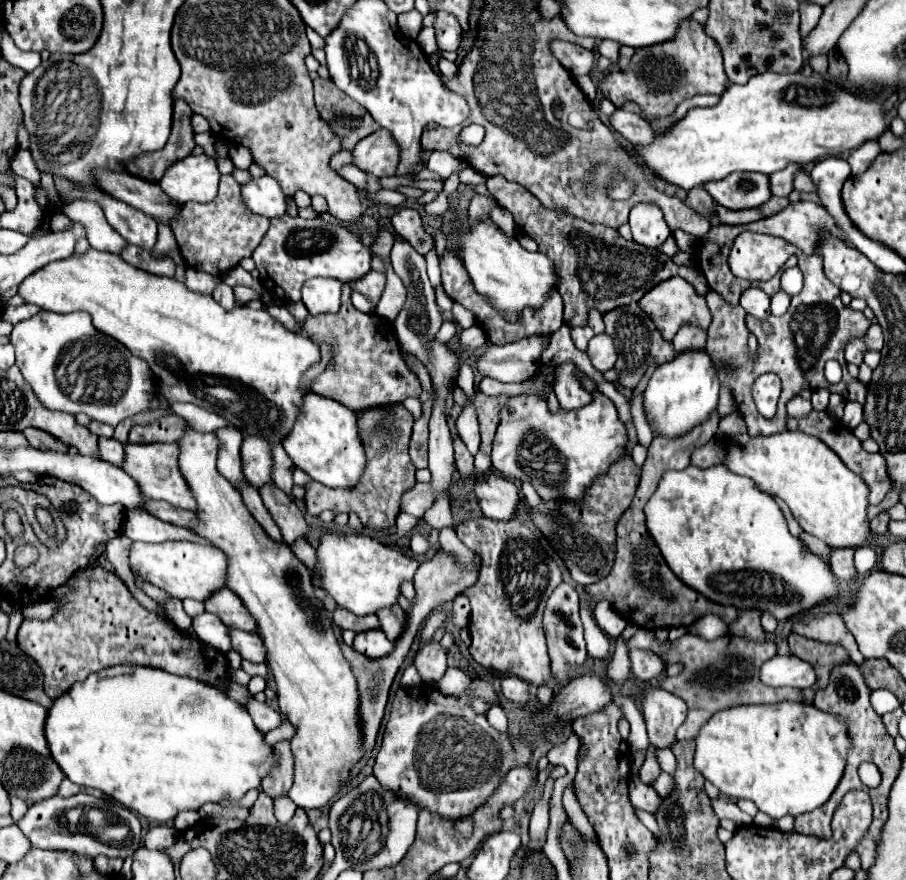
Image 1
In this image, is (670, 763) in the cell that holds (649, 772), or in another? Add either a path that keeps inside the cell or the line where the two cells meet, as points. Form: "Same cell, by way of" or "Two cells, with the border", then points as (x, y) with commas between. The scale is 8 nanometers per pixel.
Two cells, with the border (655, 748), (655, 756), (658, 760), (658, 763), (660, 764), (661, 771)

